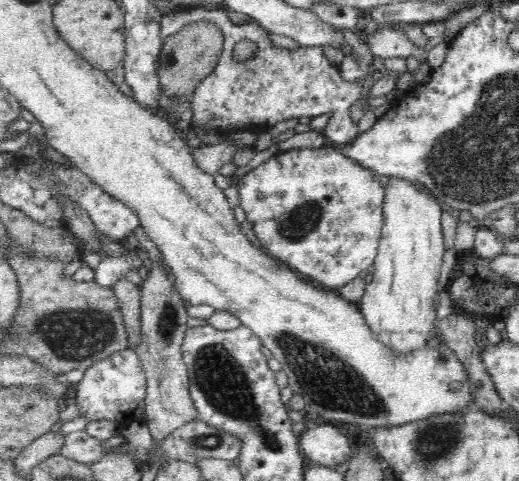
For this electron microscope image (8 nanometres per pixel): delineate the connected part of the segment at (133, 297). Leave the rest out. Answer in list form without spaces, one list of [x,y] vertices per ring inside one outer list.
[[[126,278],[121,279],[114,287],[118,301],[123,306],[123,318],[126,331],[128,331],[128,346],[134,348],[139,341],[140,312],[141,312],[141,288],[128,283]]]

